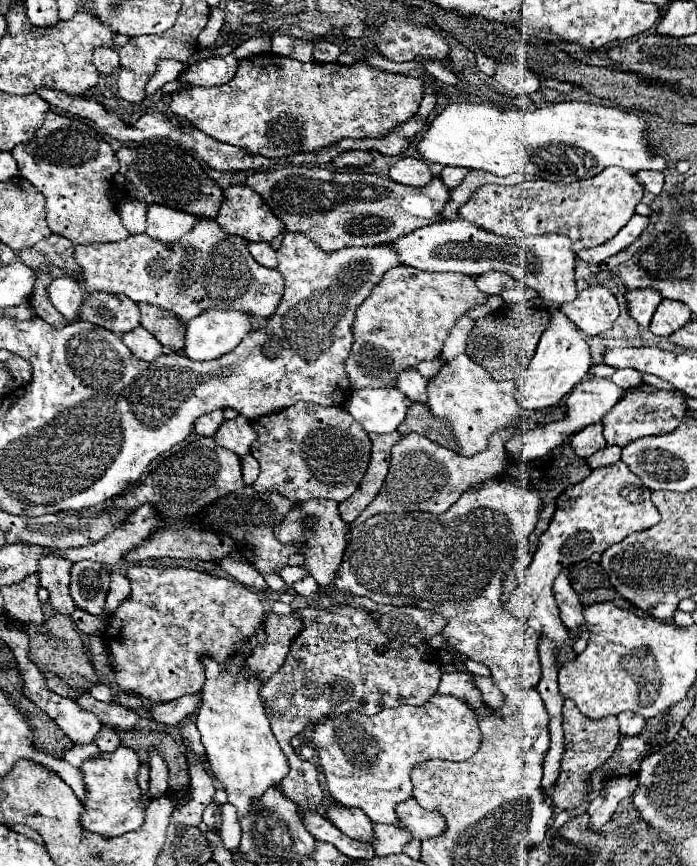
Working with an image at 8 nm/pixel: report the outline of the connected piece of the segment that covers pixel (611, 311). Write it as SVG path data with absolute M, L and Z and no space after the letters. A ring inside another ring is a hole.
M594 285L580 291L574 301L564 303L562 313L586 335L602 335L618 319L618 301L608 287Z

